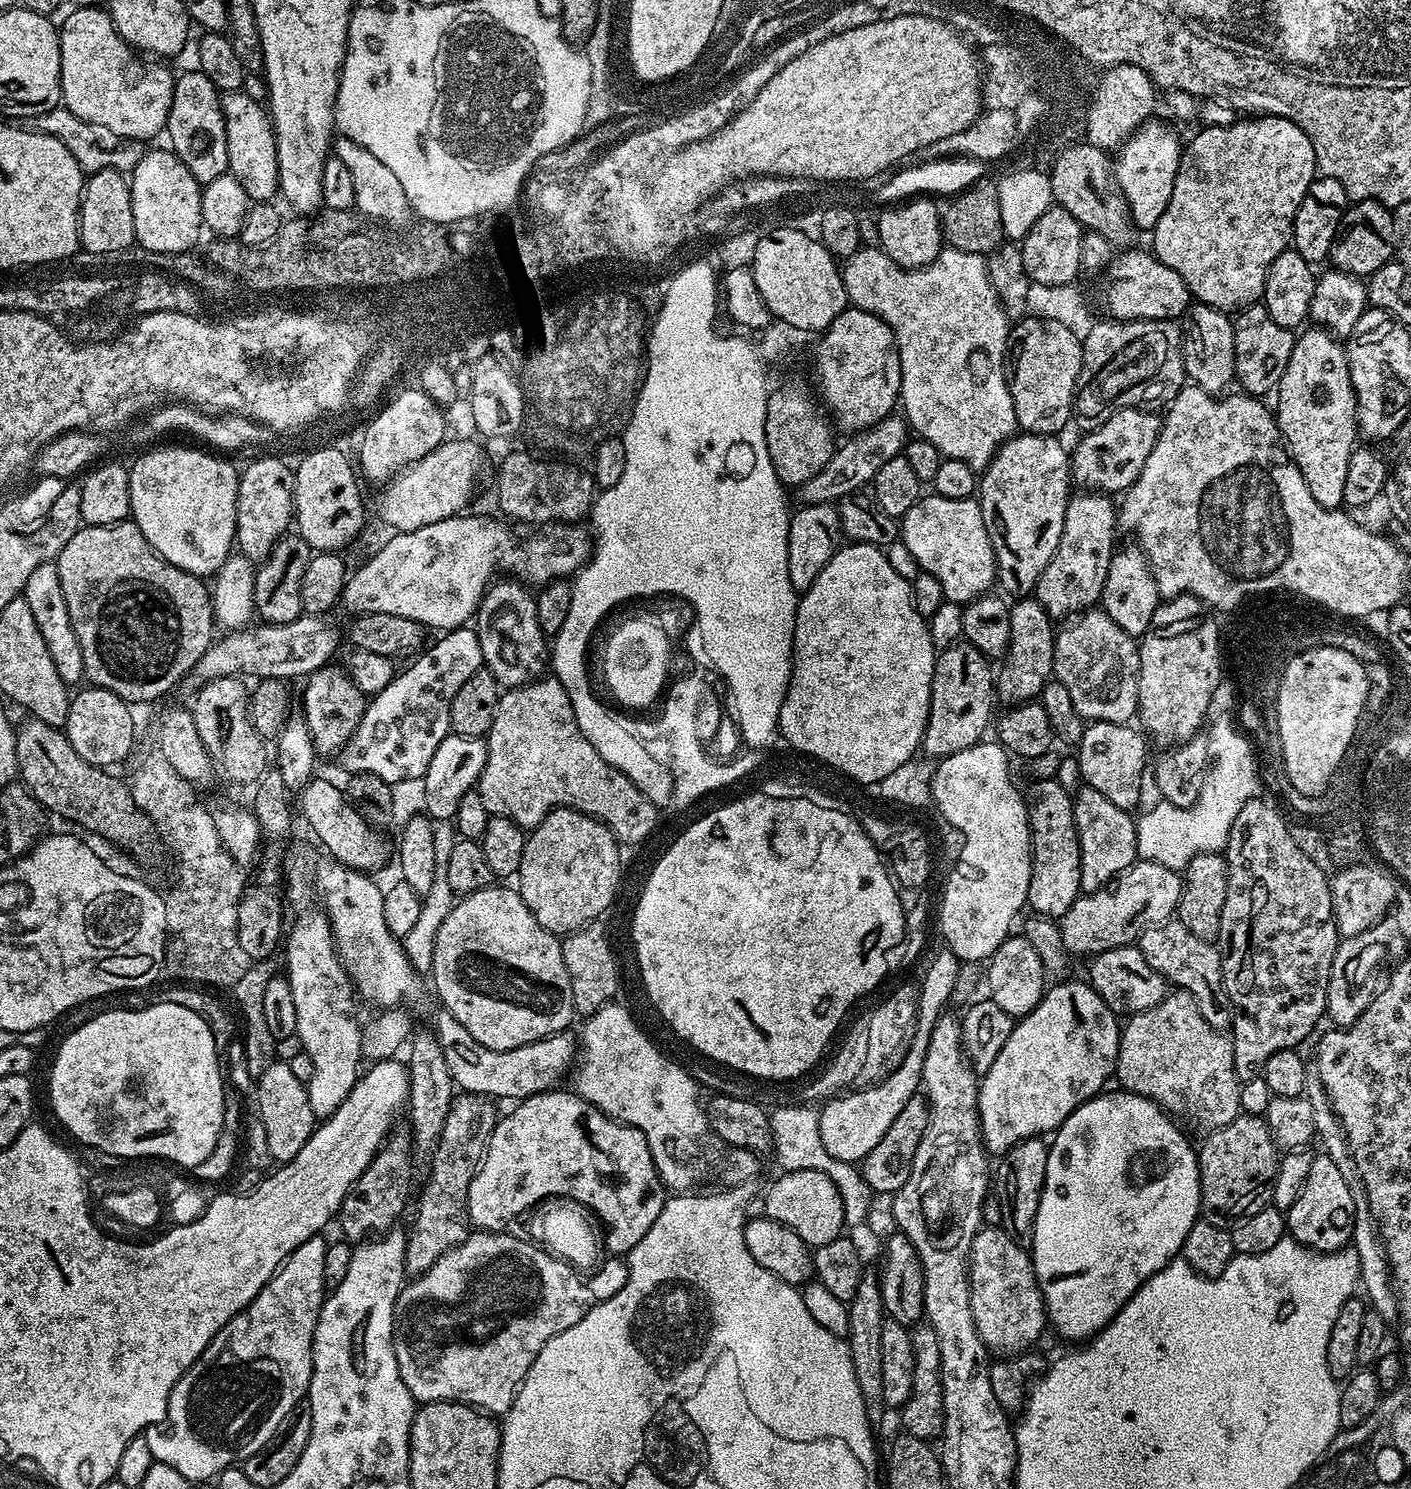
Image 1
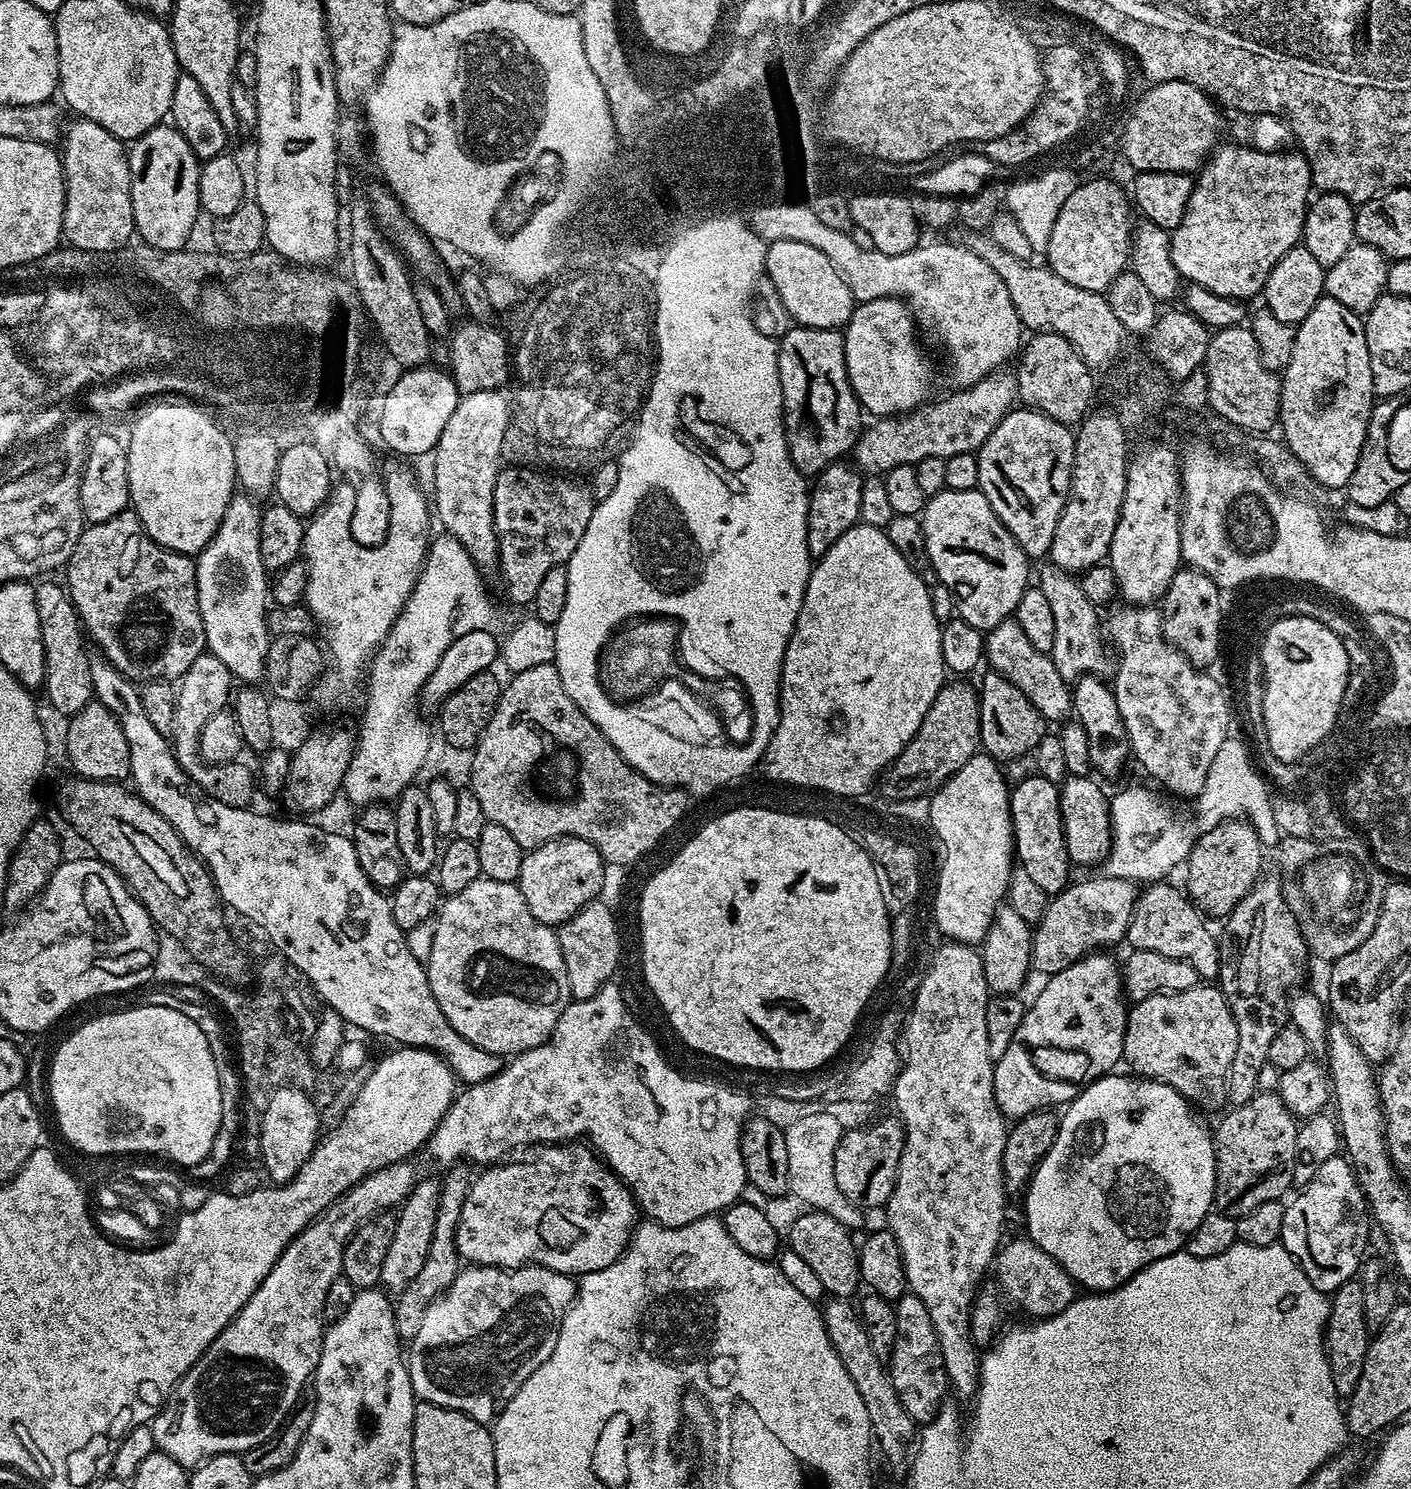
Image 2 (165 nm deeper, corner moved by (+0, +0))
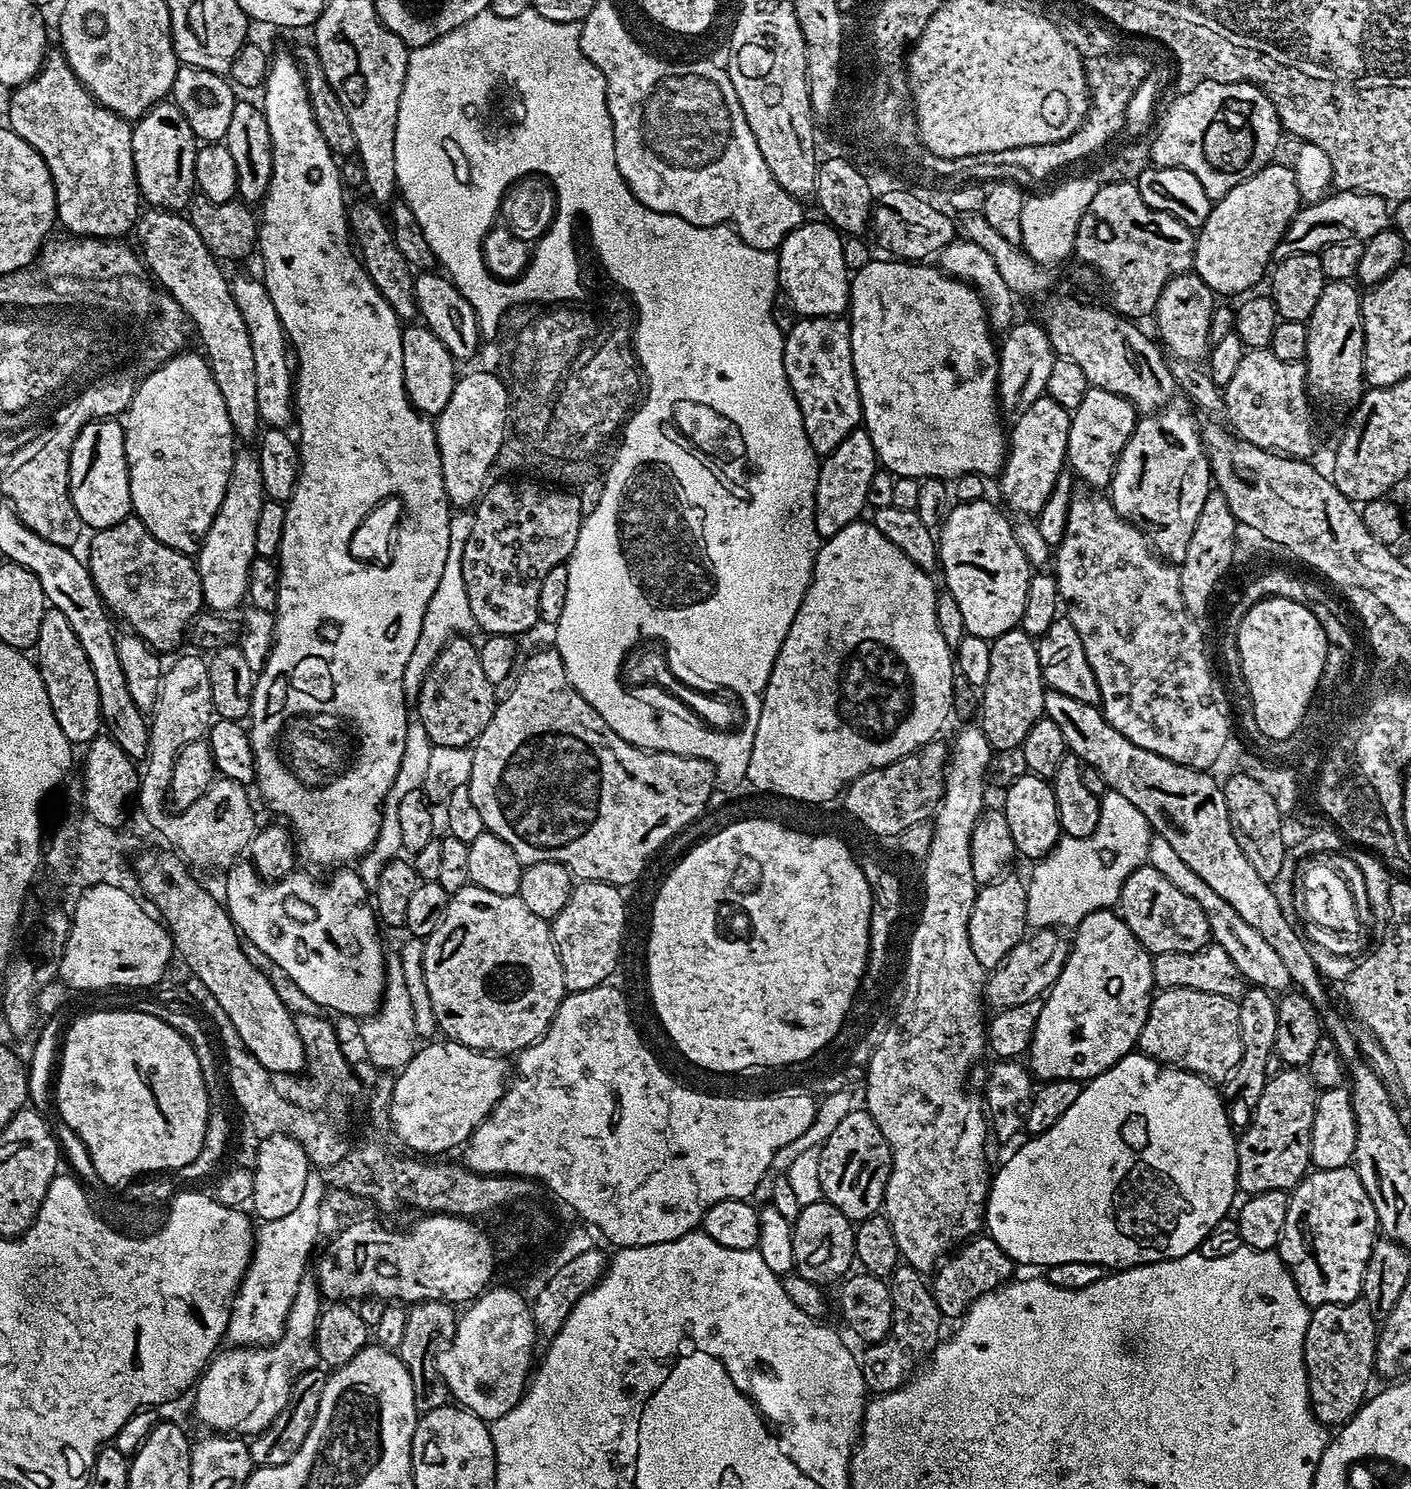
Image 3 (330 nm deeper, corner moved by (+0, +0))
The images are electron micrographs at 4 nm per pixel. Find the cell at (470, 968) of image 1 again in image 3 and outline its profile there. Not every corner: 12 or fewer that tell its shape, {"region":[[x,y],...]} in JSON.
{"region":[[451,893],[424,940],[437,1029],[489,1054],[566,995],[549,921]]}

